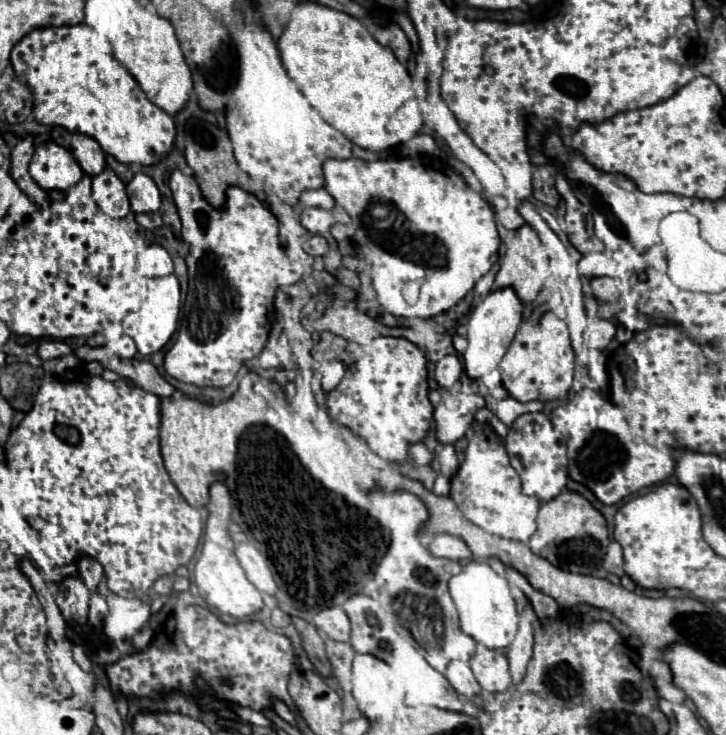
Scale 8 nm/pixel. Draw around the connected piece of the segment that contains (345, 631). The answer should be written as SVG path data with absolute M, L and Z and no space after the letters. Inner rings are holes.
M331 606L331 608L317 612L313 622L329 638L339 640L339 642L349 642L349 618L339 606Z

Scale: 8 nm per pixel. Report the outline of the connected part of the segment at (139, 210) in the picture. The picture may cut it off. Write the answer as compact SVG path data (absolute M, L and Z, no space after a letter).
M135 174L135 178L127 184L127 196L135 214L153 214L161 206L159 188L147 174Z

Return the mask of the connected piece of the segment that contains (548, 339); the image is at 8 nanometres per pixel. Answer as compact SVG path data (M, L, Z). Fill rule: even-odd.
M545 312L539 322L525 320L519 326L505 358L501 360L499 372L505 390L519 402L531 402L531 400L549 402L567 398L573 384L575 352L571 346L569 328L565 320L555 316L553 312Z

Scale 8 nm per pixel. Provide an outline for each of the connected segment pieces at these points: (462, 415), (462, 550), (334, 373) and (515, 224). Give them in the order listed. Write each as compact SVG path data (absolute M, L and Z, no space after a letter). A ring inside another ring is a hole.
M445 390L433 414L437 440L443 444L453 444L459 438L463 438L471 422L475 420L475 412L483 406L485 406L483 396Z
M439 534L433 540L429 540L425 546L437 558L449 558L449 560L471 558L471 550L467 548L467 544L451 534Z
M323 362L319 366L319 372L321 372L321 382L323 382L323 390L331 390L339 384L339 380L343 378L343 372L345 372L345 364L343 362Z
M507 206L505 210L497 212L495 218L497 218L497 224L507 228L507 230L517 230L523 226L523 216L519 214L517 206Z

